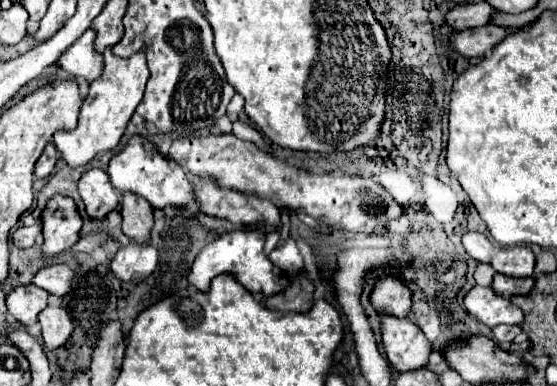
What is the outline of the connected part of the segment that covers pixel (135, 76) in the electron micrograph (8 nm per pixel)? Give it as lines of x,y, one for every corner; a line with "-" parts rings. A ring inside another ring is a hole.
106,49
103,55
103,74
99,80
95,80
89,86
89,96
85,98
85,102
81,106
77,128
69,130
69,132
55,132
55,136
53,136
55,148
59,150
61,158
67,162
67,166
71,170
87,166
97,154
109,152
119,144
129,118
133,116
135,108
139,106
139,102
143,98
145,84
149,78
147,62
145,62
145,58
141,58
141,56
145,56
145,52
137,52
133,58
127,58
127,60
113,56
110,49

